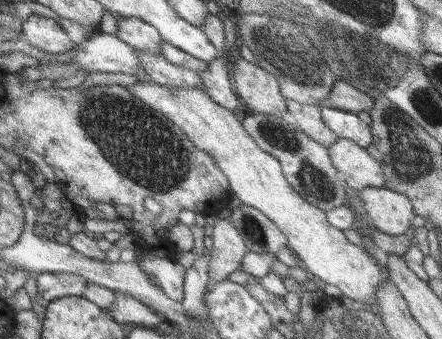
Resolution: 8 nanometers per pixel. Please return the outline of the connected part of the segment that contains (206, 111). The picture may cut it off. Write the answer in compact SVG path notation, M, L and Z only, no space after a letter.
M147 79L127 85L126 89L139 102L171 121L197 150L211 158L228 182L231 196L258 210L283 233L288 249L297 256L310 278L320 285L335 286L341 292L340 297L375 306L374 292L381 280L377 261L361 246L347 241L342 231L329 226L325 213L304 201L287 184L278 160L254 143L243 130L239 114L214 103L201 89L159 86Z

